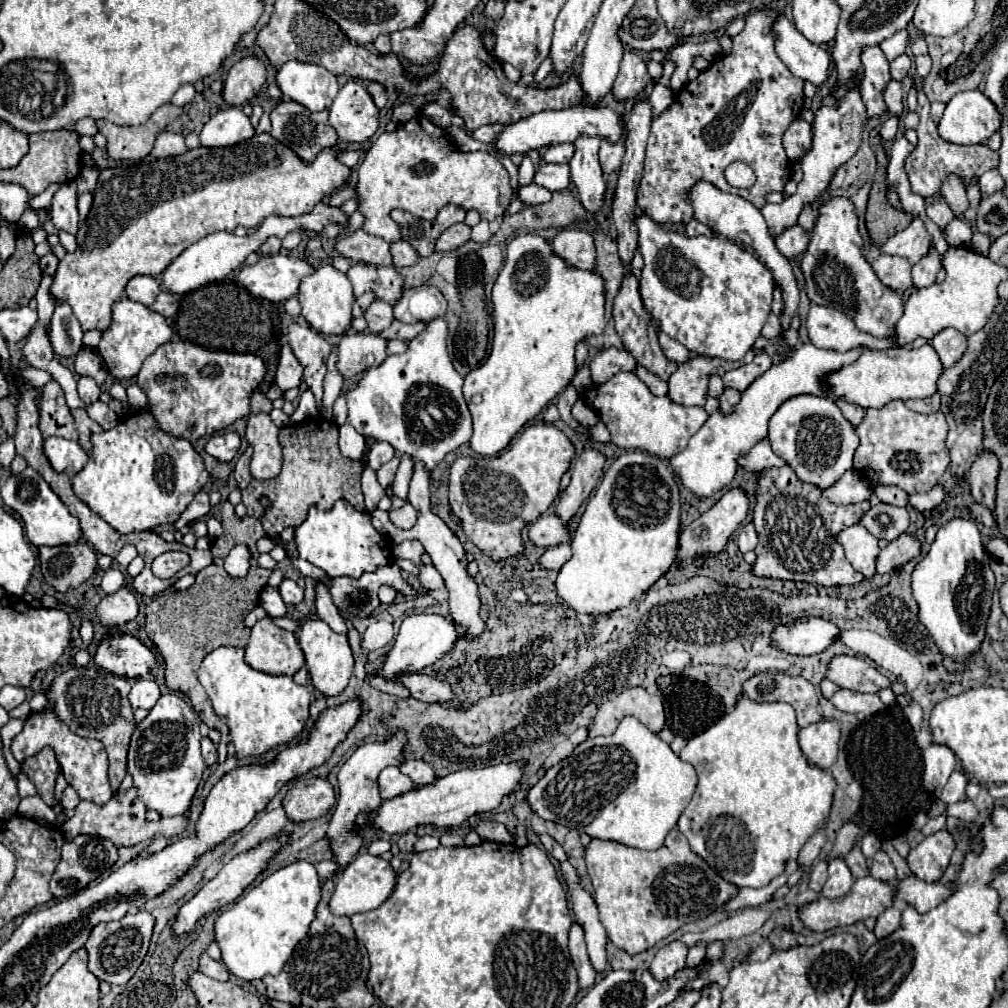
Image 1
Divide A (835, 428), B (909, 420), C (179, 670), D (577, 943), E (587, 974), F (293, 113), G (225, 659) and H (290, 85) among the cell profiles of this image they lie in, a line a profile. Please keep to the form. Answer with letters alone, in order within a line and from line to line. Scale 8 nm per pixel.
A
B
C
D E
F
G
H

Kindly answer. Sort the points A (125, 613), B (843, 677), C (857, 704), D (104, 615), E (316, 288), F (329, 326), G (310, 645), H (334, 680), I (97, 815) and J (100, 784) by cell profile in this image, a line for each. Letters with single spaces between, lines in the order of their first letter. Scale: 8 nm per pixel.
A D
B
C
E F
G H
I
J

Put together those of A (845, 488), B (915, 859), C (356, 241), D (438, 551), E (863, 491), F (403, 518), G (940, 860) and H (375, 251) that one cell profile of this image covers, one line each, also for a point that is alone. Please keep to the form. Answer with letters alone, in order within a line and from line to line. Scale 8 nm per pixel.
A E
B G
C H
D
F

